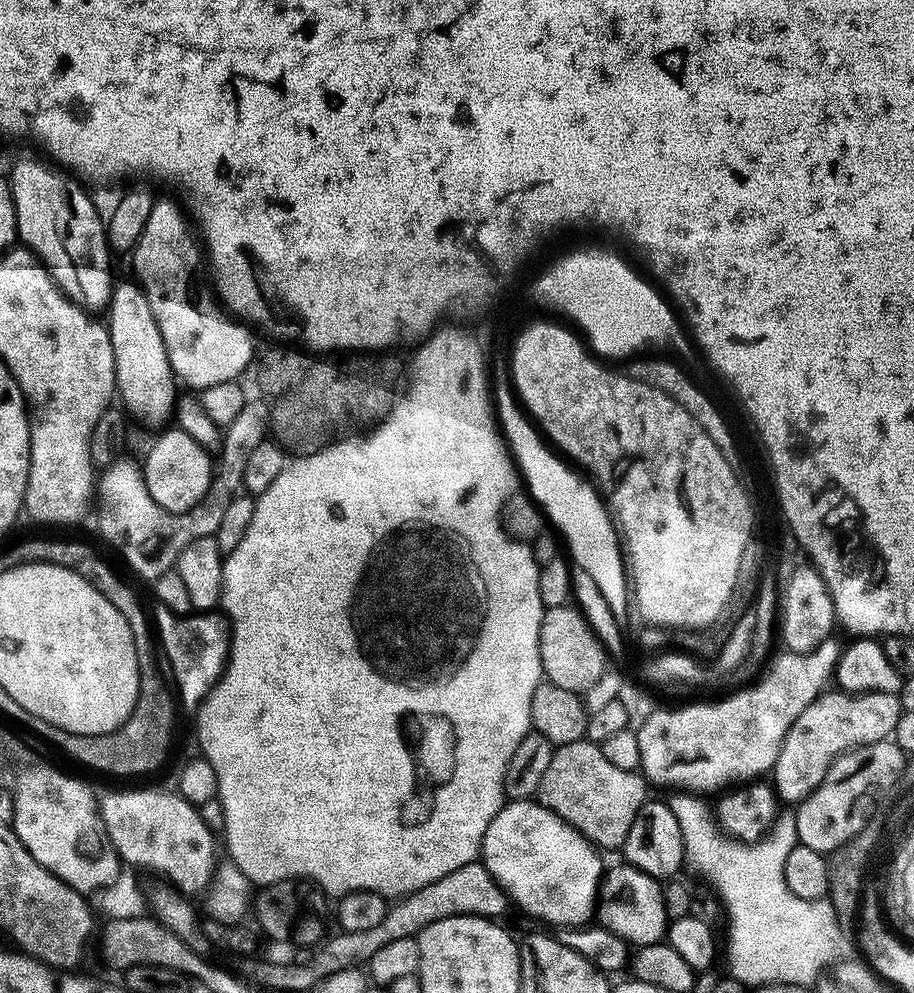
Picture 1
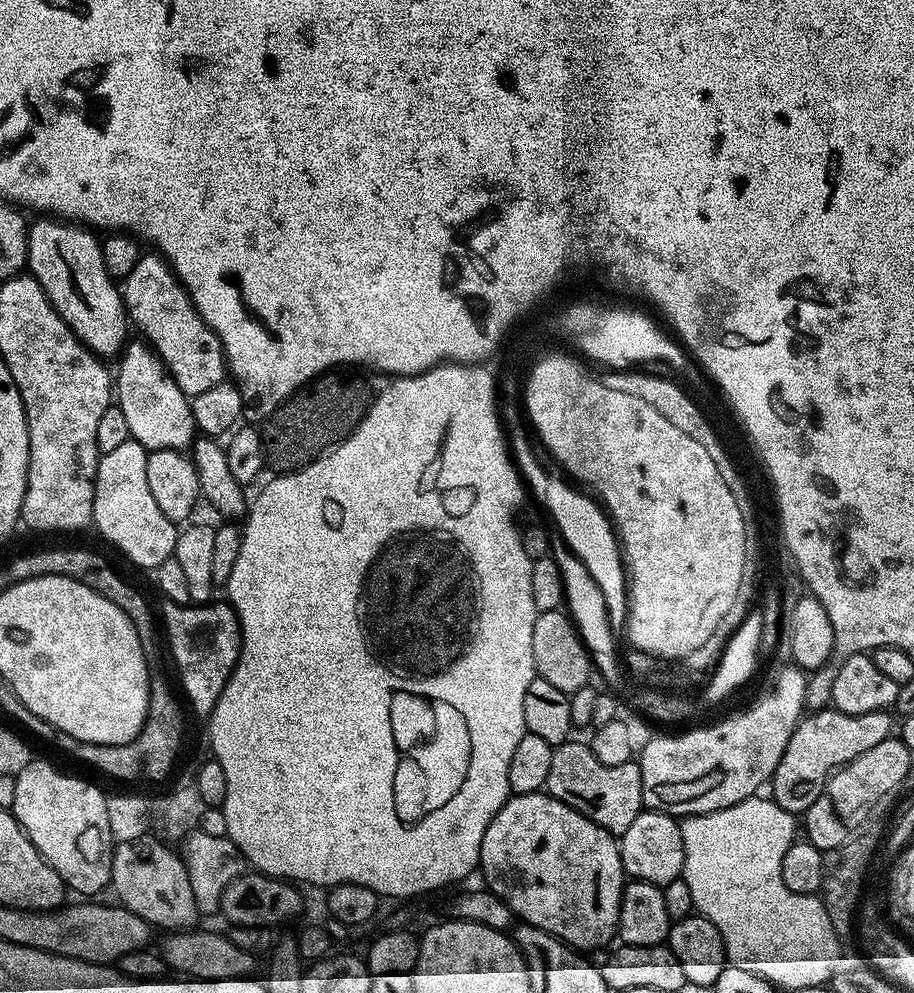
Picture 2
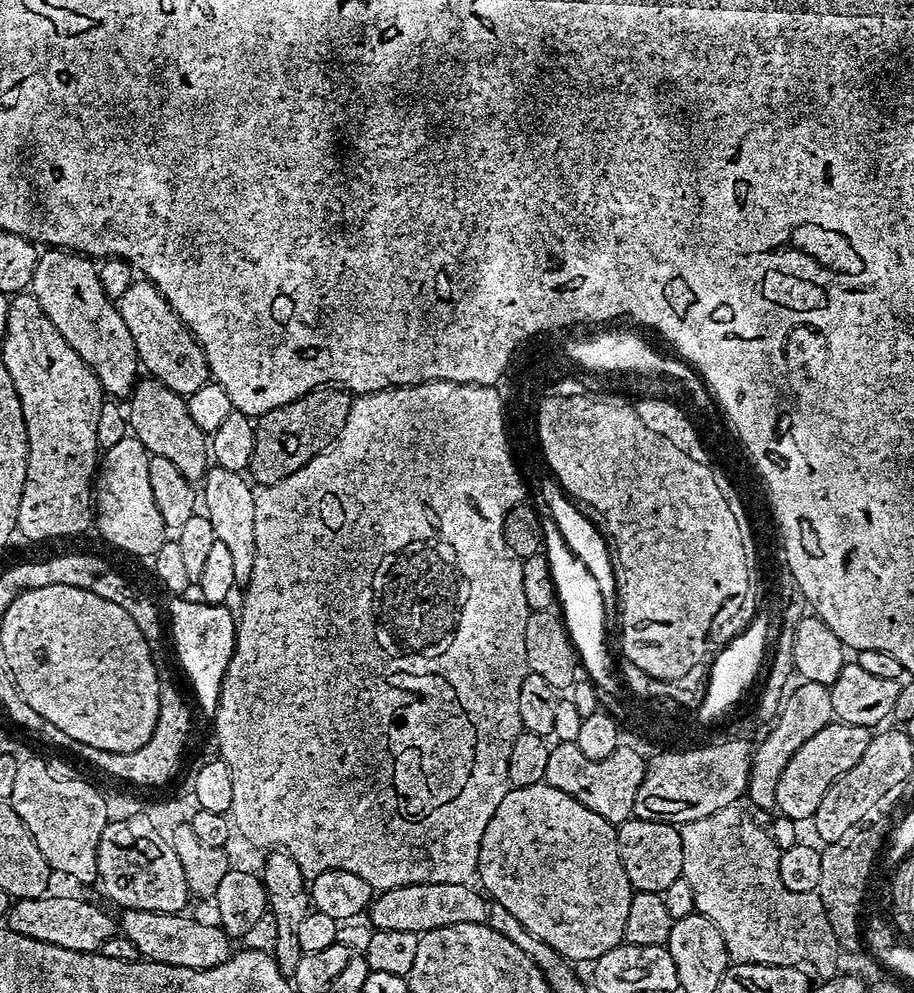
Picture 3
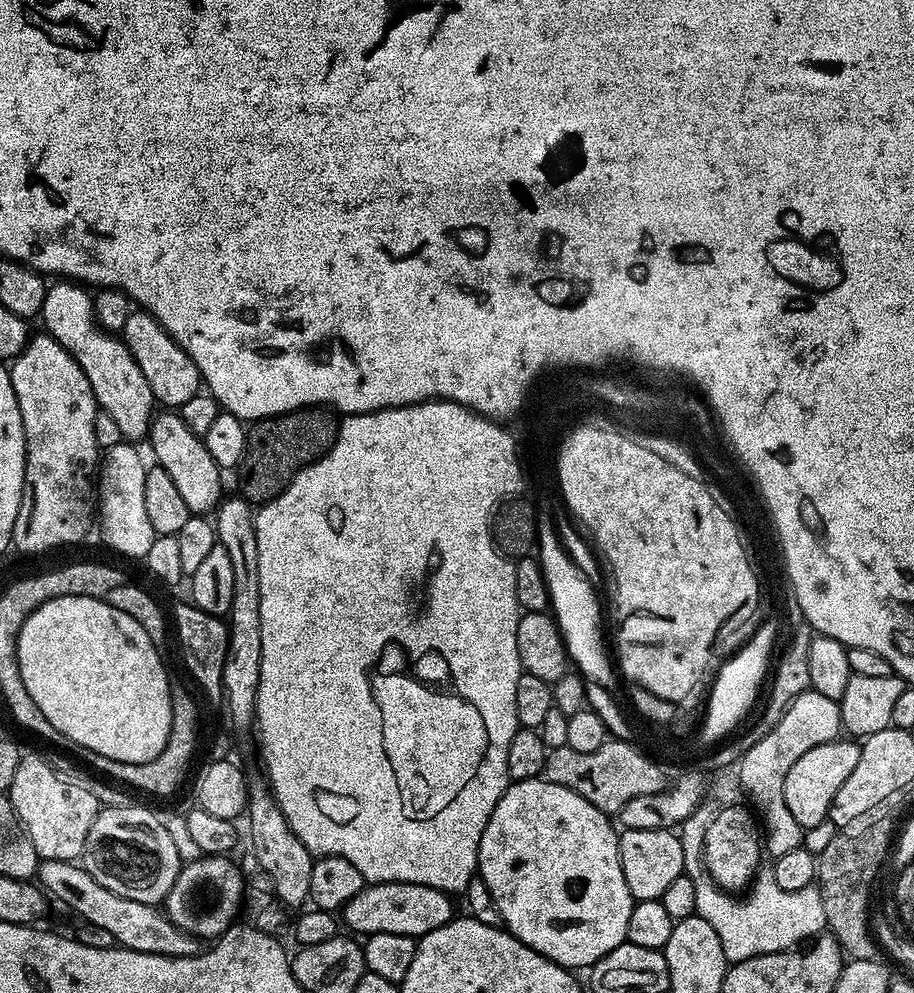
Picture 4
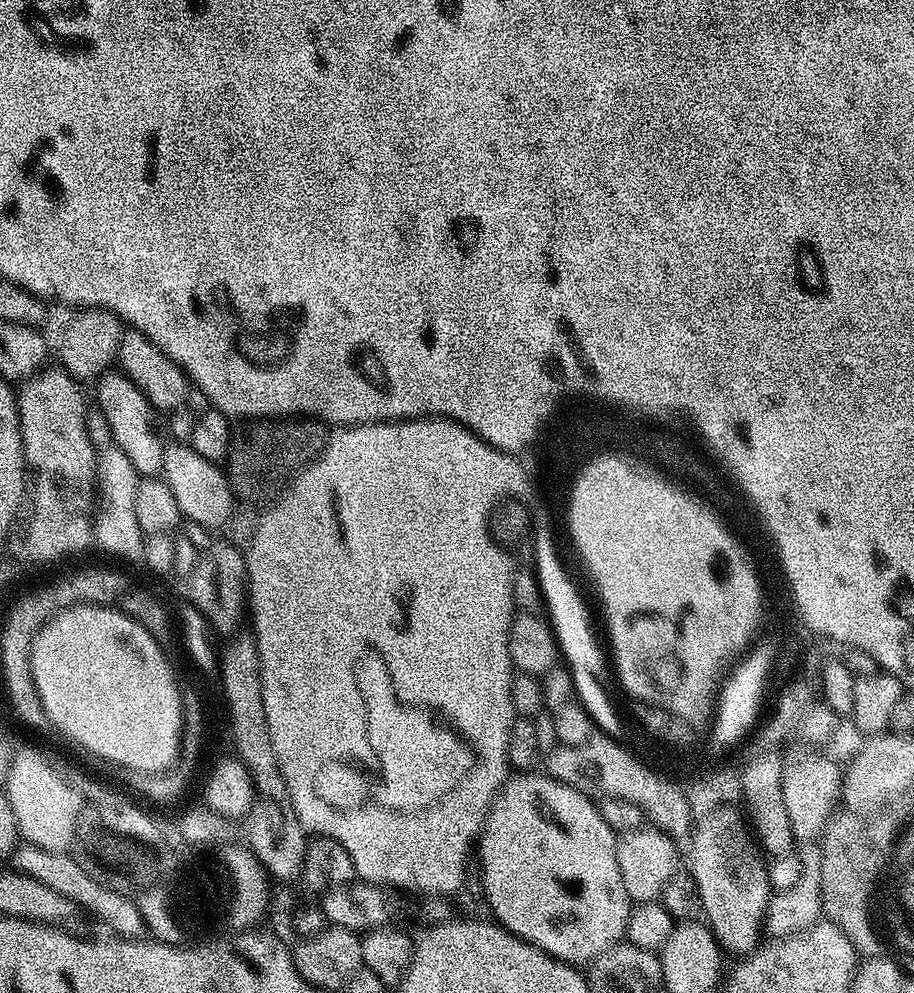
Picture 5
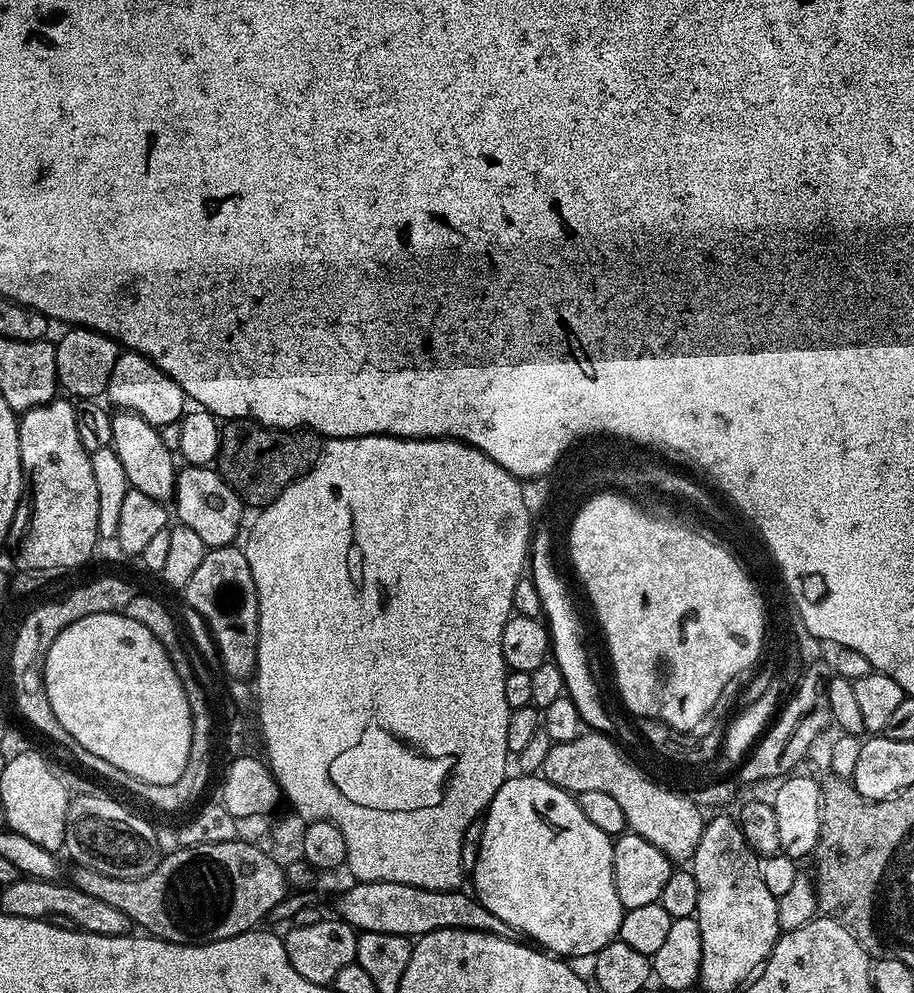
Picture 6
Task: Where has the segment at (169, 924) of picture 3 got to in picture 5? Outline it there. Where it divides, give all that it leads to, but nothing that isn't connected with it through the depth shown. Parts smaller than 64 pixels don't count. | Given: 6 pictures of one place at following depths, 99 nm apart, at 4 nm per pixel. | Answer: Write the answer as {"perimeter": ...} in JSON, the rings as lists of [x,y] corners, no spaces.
{"perimeter":[[[21,843],[10,857],[11,867],[17,872],[26,874],[42,882],[42,886],[50,886],[57,894],[62,894],[74,902],[77,909],[89,912],[89,917],[97,916],[104,924],[113,928],[115,935],[120,938],[136,938],[145,931],[144,919],[140,913],[140,905],[131,895],[123,892],[115,892],[113,888],[102,886],[76,860],[75,856],[68,852],[51,852],[42,850],[33,844]]]}

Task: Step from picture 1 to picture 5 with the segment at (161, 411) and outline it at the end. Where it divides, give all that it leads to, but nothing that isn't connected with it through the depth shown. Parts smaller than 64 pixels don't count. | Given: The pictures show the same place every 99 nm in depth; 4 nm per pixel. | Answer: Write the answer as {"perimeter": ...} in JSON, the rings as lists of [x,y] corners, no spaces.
{"perimeter":[[[172,442],[165,447],[162,479],[168,483],[170,490],[174,490],[174,498],[178,501],[184,520],[193,520],[206,529],[215,530],[231,518],[234,497],[225,469],[220,464],[202,458],[202,454],[198,454],[187,443]]]}

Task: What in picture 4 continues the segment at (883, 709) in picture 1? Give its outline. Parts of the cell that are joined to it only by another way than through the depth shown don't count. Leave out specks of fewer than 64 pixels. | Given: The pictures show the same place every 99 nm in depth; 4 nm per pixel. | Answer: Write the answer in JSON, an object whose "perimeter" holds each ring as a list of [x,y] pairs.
{"perimeter":[[[837,738],[807,750],[791,766],[785,780],[785,800],[787,809],[801,828],[807,830],[828,820],[830,802],[834,802],[834,794],[838,794],[842,782],[850,778],[850,773],[858,763],[859,753],[860,744],[855,739]]]}

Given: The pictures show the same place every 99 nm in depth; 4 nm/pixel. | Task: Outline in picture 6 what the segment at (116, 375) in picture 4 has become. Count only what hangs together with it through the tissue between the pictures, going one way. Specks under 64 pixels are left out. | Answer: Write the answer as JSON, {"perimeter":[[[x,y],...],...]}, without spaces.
{"perimeter":[[[117,411],[112,419],[112,441],[110,447],[118,460],[122,462],[129,485],[142,494],[161,502],[168,502],[176,494],[176,473],[178,460],[173,452],[166,450],[162,443],[160,429],[155,428],[146,418],[142,418],[133,412]]]}

